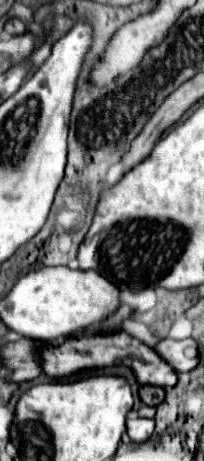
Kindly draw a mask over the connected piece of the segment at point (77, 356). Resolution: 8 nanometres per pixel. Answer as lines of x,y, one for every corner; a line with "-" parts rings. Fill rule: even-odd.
120,330
116,334
78,336
78,338
66,340
60,346
46,344
42,348
42,368
44,368
44,374
48,374
50,378
64,378
64,376
72,376
72,374
82,372
82,370
108,368
108,366
126,366
126,368
130,368
134,372
138,384
152,384
152,386
168,388
168,386
174,386
176,380
178,380
178,376
170,368
170,364
166,364
152,348
148,348
140,340
132,338
124,330

